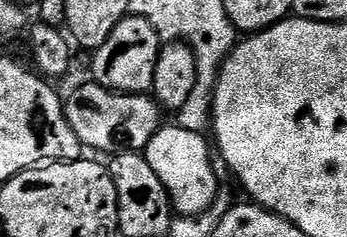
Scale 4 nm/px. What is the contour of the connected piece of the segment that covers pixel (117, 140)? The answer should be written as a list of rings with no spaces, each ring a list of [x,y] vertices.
[[[87,80],[84,86],[77,87],[68,98],[66,95],[65,109],[73,132],[77,132],[77,140],[88,151],[104,150],[107,156],[120,152],[146,151],[149,140],[161,129],[161,106],[150,93],[120,94],[105,89],[94,80]]]

